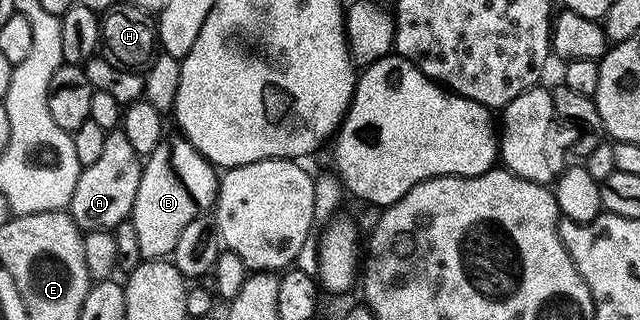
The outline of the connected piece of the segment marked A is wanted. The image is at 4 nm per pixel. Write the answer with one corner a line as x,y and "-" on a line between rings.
122,127
110,129
97,162
82,169
77,178
77,186
73,186
69,211
71,217
75,219
75,225
84,233
105,232
114,230
119,223
126,221
133,210
142,173
141,157
137,154
137,150
133,150
129,138
125,138

